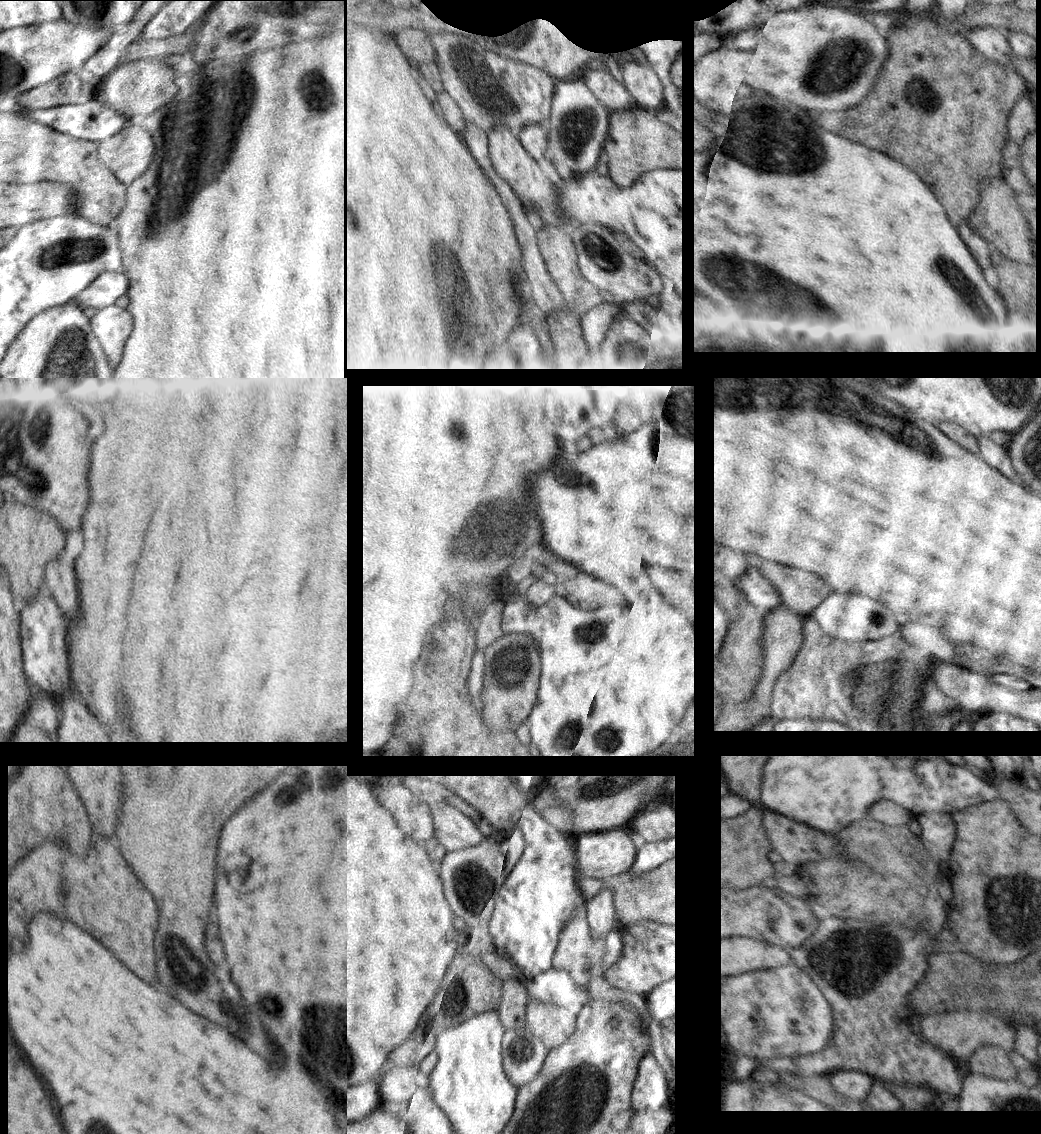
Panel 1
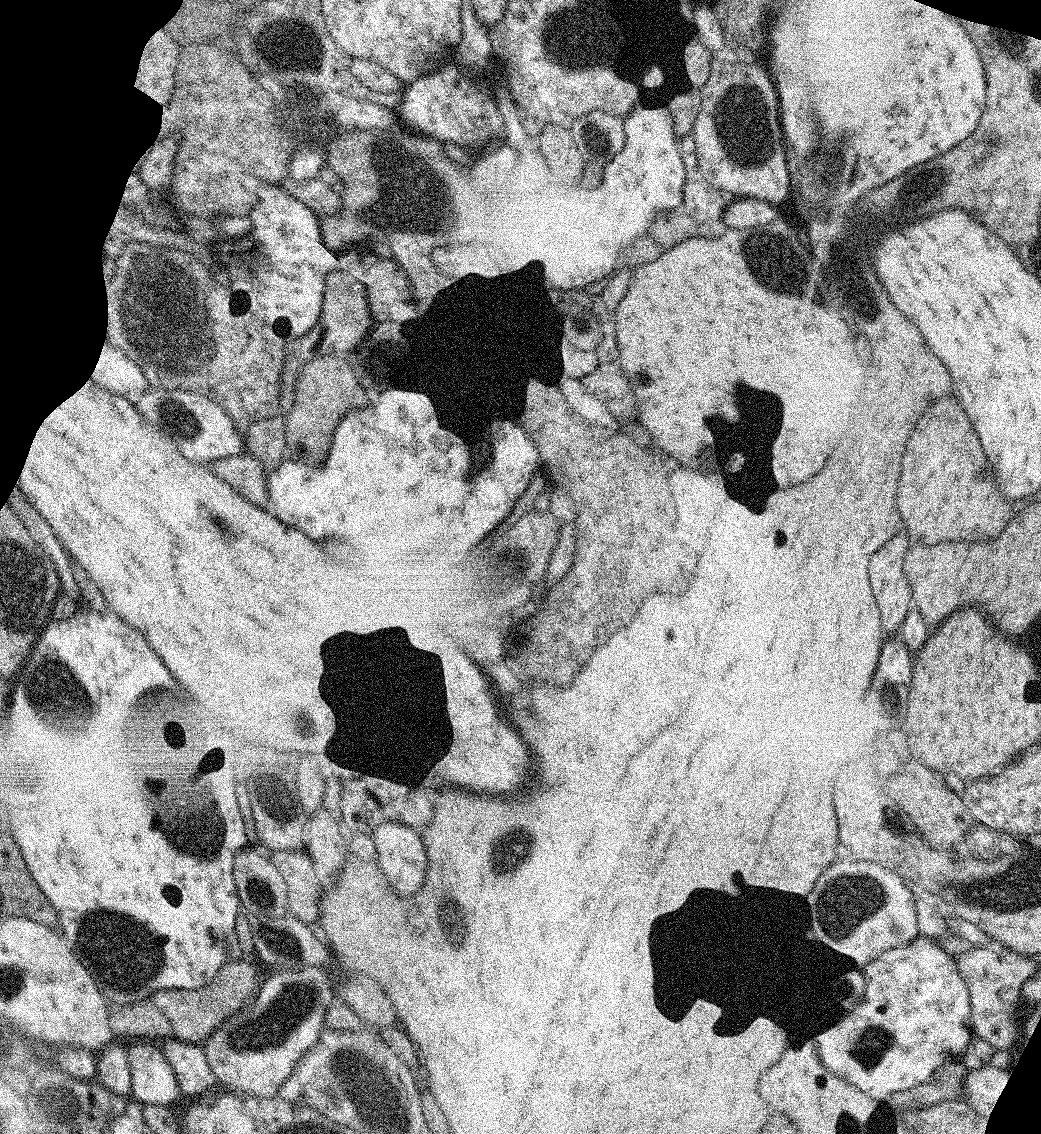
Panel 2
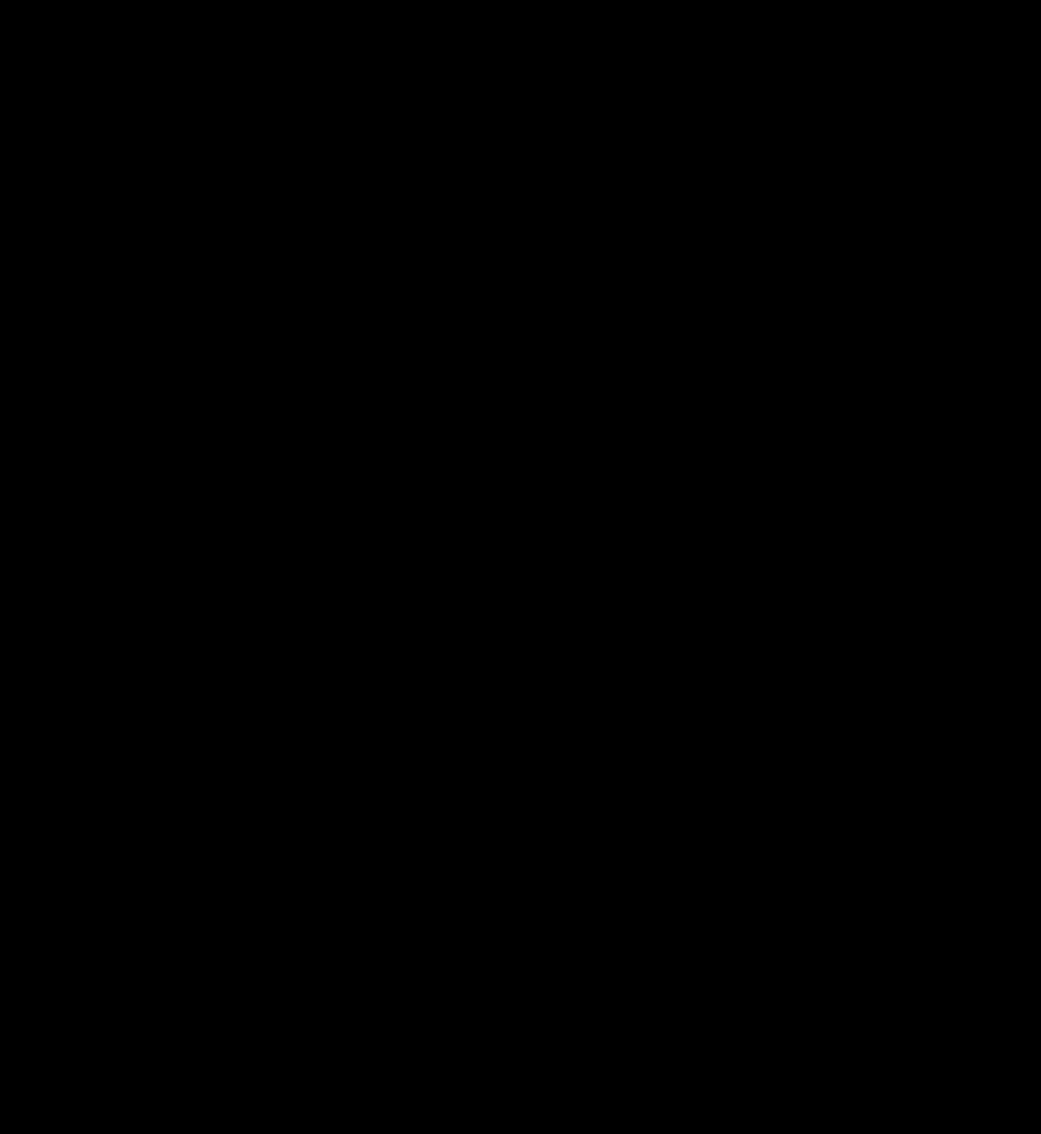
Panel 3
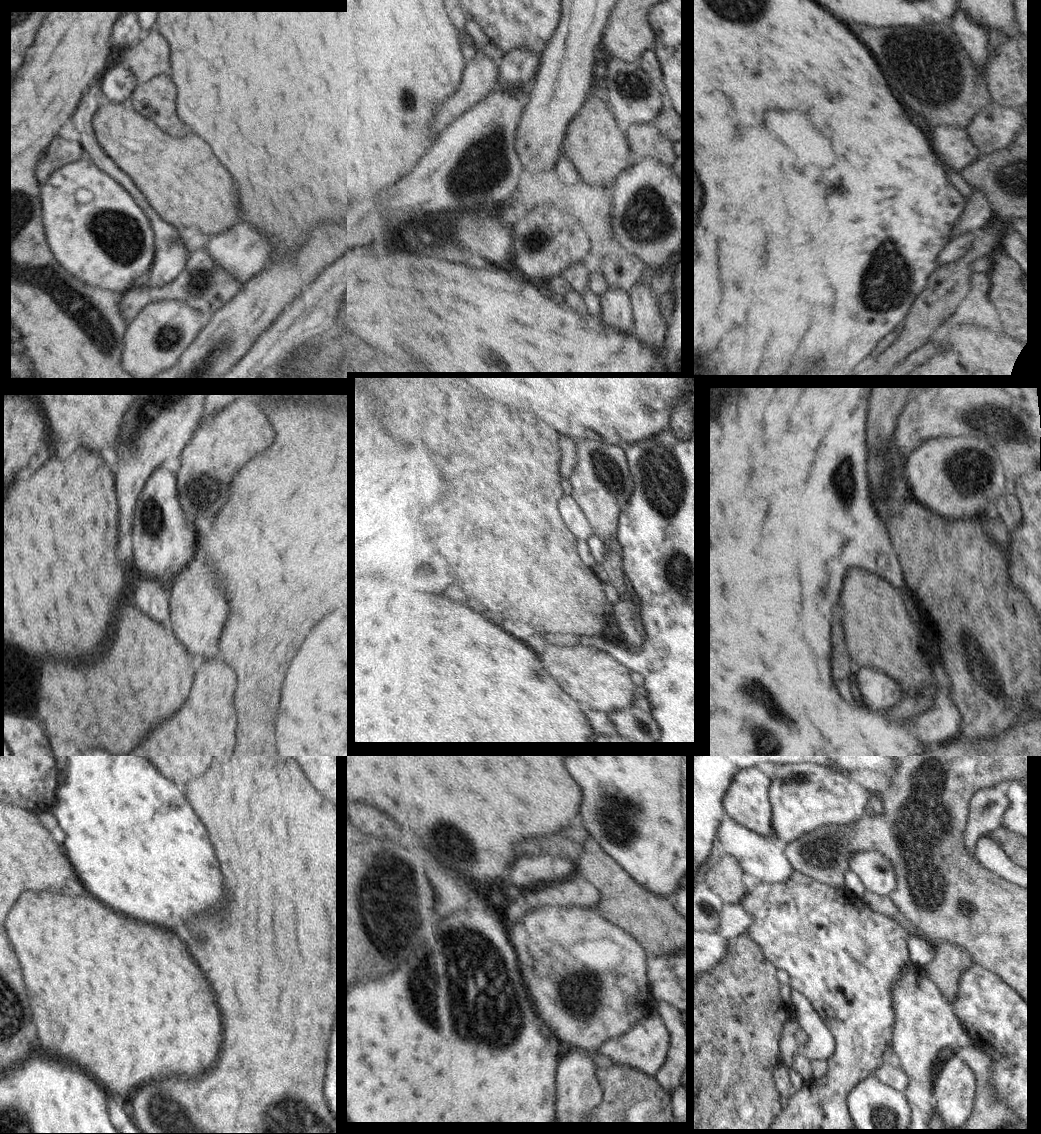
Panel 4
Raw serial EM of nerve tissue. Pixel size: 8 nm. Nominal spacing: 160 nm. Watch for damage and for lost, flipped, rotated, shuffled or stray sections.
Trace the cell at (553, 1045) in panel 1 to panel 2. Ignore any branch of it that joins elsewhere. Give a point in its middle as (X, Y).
(556, 142)

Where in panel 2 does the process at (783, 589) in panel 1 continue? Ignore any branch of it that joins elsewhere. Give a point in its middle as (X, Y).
(244, 472)

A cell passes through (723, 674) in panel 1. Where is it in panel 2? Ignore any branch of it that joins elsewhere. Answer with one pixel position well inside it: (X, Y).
(309, 426)

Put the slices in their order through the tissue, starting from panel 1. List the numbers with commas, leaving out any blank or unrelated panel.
1, 2, 4

